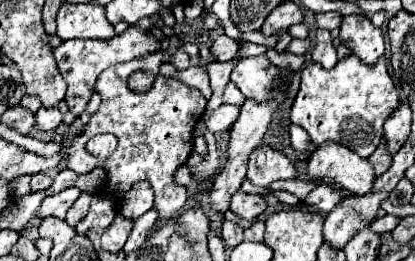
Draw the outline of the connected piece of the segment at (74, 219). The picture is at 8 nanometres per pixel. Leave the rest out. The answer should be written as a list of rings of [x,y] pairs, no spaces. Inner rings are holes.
[[[81,193],[79,199],[73,203],[73,207],[67,211],[65,221],[67,221],[71,227],[75,227],[75,225],[79,223],[79,219],[83,219],[83,217],[87,215],[89,203],[91,203],[91,195],[89,195],[89,193]]]

